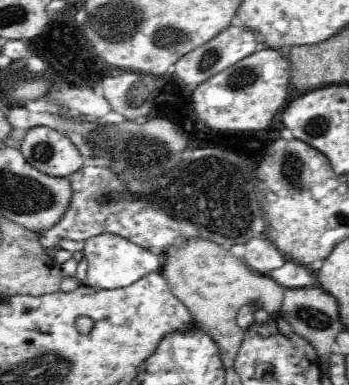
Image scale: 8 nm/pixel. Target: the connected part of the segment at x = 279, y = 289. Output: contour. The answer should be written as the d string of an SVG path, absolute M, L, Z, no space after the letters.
M193 234L191 238L185 238L181 244L177 244L168 253L165 265L161 266L161 273L167 279L171 293L183 303L191 313L194 326L199 327L203 332L217 344L224 368L234 367L241 344L245 340L245 330L240 329L236 318L239 309L245 305L253 308L264 309L270 316L279 312L284 299L284 287L277 284L269 276L250 269L246 262L232 256L231 251L221 247L221 243Z

